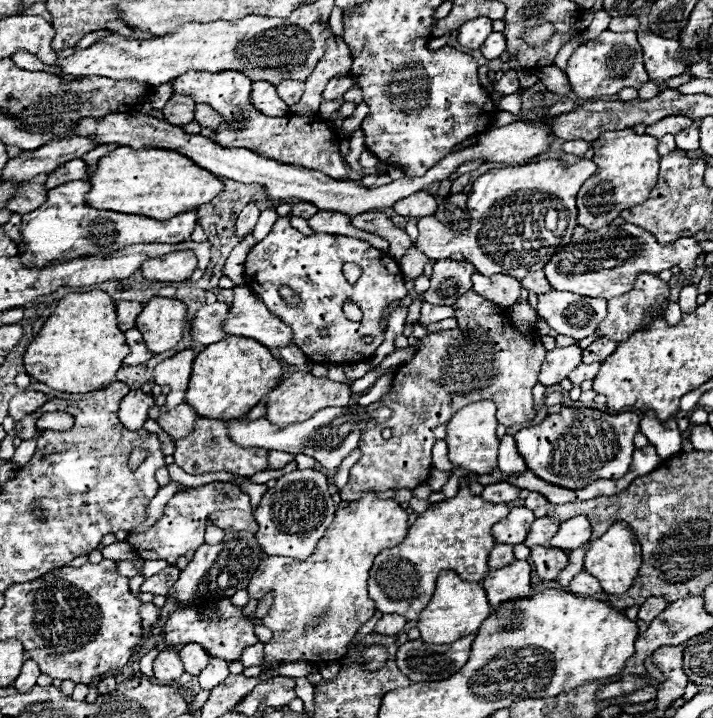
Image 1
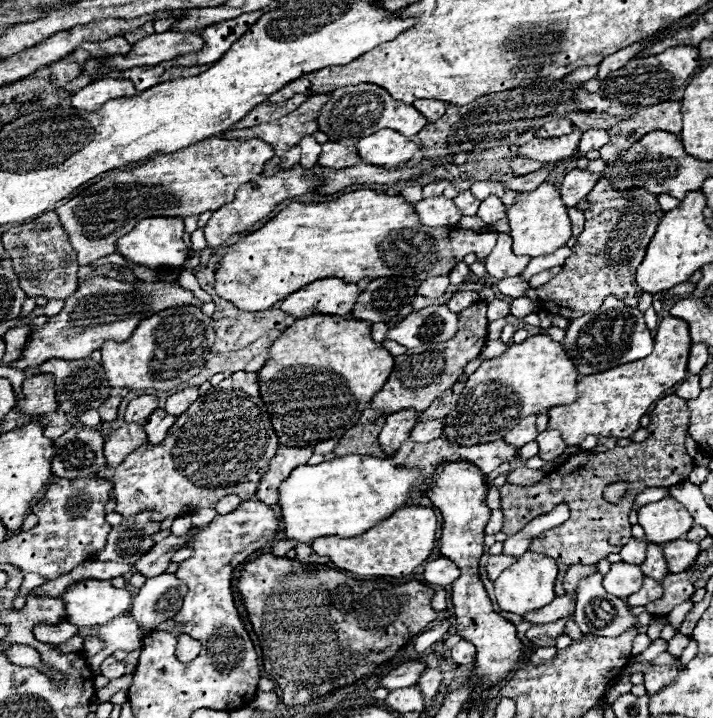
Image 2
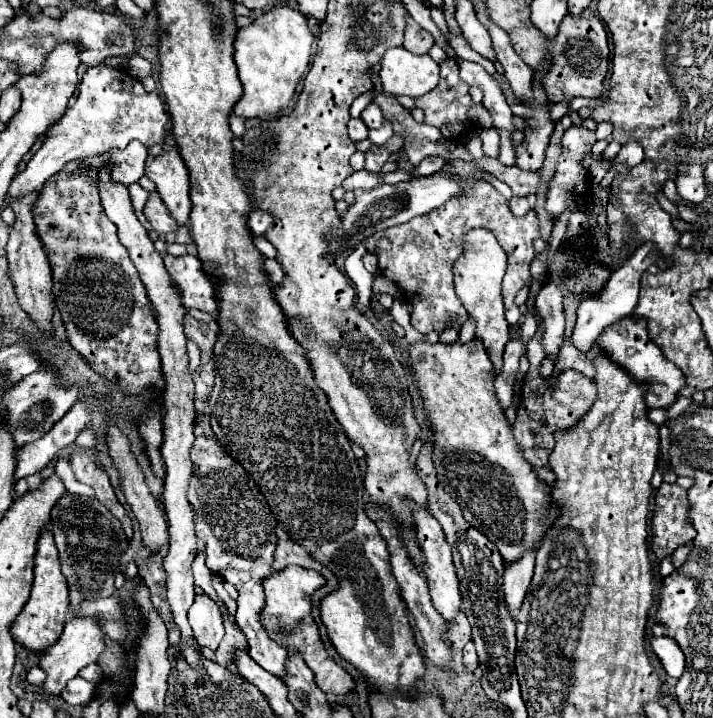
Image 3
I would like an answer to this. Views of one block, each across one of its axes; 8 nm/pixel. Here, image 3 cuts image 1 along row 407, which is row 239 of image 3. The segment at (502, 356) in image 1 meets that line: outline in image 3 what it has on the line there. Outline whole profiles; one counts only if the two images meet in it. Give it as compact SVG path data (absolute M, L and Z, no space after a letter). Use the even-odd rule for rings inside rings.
M480 182L480 186L472 186L464 198L452 198L444 206L432 210L430 214L416 216L406 224L392 226L382 234L368 238L368 250L378 256L380 272L390 278L404 294L404 298L412 304L412 326L422 332L438 332L442 334L448 326L458 324L458 328L468 320L468 314L462 310L462 302L454 292L454 274L452 266L464 252L464 234L474 228L488 228L494 232L500 246L506 250L507 266L502 282L505 317L510 324L516 324L522 316L520 308L514 304L514 296L522 287L530 285L530 262L534 260L532 242L540 236L538 216L530 210L524 216L514 216L508 200L488 182ZM388 238L392 248L378 250L378 240Z

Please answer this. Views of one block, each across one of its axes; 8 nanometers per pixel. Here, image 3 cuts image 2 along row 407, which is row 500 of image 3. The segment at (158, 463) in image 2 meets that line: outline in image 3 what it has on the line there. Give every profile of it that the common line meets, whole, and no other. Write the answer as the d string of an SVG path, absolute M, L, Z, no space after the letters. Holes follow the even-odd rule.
M208 408L206 416L194 422L194 434L196 442L192 446L192 462L196 470L188 490L188 500L196 510L196 536L206 542L206 566L220 574L226 582L234 584L240 592L236 600L236 624L248 638L250 658L270 674L276 674L284 680L288 676L288 652L264 632L258 620L258 614L264 606L262 578L272 572L270 566L276 550L276 518L268 510L268 504L264 502L264 496L260 494L256 482L248 478L246 470L236 460L224 454L222 446L212 434Z

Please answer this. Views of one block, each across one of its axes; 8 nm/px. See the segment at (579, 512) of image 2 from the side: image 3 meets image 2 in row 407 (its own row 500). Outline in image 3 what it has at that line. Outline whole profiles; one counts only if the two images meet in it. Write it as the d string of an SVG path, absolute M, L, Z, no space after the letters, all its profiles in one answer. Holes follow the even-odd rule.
M662 484L654 498L652 516L652 550L662 560L672 554L680 544L694 540L696 530L688 518L686 490L678 484Z

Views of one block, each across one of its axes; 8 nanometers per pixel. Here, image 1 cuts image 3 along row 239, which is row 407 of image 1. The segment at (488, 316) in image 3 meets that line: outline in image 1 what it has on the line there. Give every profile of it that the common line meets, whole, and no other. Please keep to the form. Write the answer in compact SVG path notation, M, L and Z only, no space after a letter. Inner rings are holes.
M490 400L472 402L460 408L452 420L448 422L448 448L450 448L450 462L454 468L470 470L476 474L488 474L496 468L496 452L498 452L498 438L496 438L496 404Z

